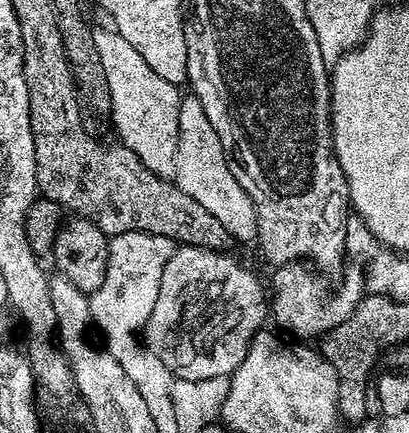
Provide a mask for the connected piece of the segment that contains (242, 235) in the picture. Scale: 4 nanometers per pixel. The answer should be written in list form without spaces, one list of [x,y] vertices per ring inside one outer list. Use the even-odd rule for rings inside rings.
[[[192,93],[187,94],[180,105],[179,141],[176,145],[172,179],[180,189],[184,189],[184,193],[188,193],[188,197],[196,197],[196,201],[200,201],[200,205],[204,205],[204,209],[208,209],[208,213],[212,213],[212,217],[219,219],[220,225],[224,225],[224,229],[228,229],[228,233],[239,244],[253,244],[257,240],[258,228],[254,225],[252,197],[248,197],[248,193],[244,193],[244,189],[240,189],[240,181],[236,181],[236,177],[232,177],[232,169],[228,169],[222,152],[220,137],[216,133],[216,129],[212,129],[208,116],[204,114],[204,105],[200,105],[200,101]]]

